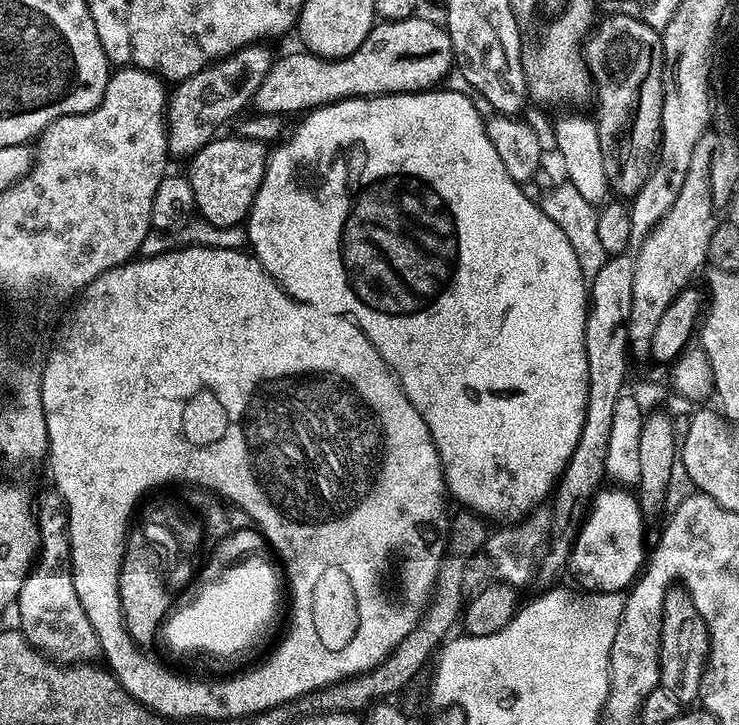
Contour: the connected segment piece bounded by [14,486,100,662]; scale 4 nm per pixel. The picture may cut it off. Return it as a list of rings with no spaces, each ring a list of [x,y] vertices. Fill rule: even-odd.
[[[48,486],[40,497],[35,497],[34,515],[40,544],[38,555],[22,582],[14,605],[15,611],[20,611],[19,631],[30,643],[57,661],[91,661],[92,655],[95,657],[99,653],[100,643],[94,634],[94,626],[90,626],[90,618],[86,618],[86,610],[82,610],[82,602],[78,602],[78,594],[74,594],[68,509],[55,487]]]

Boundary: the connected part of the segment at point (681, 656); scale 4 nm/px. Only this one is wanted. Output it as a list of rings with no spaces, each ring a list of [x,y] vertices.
[[[683,586],[669,588],[662,608],[658,684],[670,694],[674,694],[674,698],[681,706],[692,706],[699,701],[703,672],[708,664],[710,650],[711,638],[708,637],[707,624],[694,606],[694,600],[687,588]]]

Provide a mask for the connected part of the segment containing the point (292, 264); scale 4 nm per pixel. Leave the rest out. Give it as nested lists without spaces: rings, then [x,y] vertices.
[[[429,90],[429,91],[427,91],[427,92],[397,92],[397,93],[395,93],[395,94],[389,94],[389,95],[387,95],[387,96],[369,96],[369,97],[367,97],[367,96],[357,96],[357,97],[355,97],[355,98],[353,98],[353,99],[351,99],[351,100],[338,100],[338,101],[336,101],[336,103],[335,103],[335,104],[321,104],[321,105],[320,105],[320,107],[318,107],[318,108],[313,108],[313,109],[311,109],[311,111],[309,111],[309,112],[308,112],[308,113],[307,113],[307,114],[304,114],[304,115],[301,115],[301,116],[300,116],[300,117],[299,117],[299,120],[300,120],[300,125],[298,125],[298,126],[297,126],[297,128],[296,128],[296,129],[294,129],[294,130],[293,130],[293,132],[292,132],[292,133],[290,133],[290,134],[289,134],[289,136],[288,136],[288,137],[287,137],[287,135],[285,135],[285,136],[284,136],[284,137],[283,137],[283,139],[281,139],[281,140],[280,140],[280,141],[279,141],[279,143],[277,143],[277,144],[276,144],[276,145],[275,145],[275,147],[277,147],[277,148],[276,148],[276,149],[275,149],[275,148],[274,148],[274,147],[273,147],[273,148],[272,148],[272,149],[271,149],[271,151],[269,151],[269,154],[268,154],[268,161],[267,161],[267,162],[266,162],[266,170],[265,170],[265,171],[264,171],[264,177],[263,177],[263,178],[262,178],[262,182],[261,182],[261,183],[260,183],[260,185],[259,185],[259,186],[258,186],[258,190],[257,190],[257,191],[256,191],[256,197],[255,197],[255,198],[254,198],[254,202],[253,202],[253,203],[252,203],[252,208],[251,208],[251,209],[250,209],[250,210],[249,210],[249,212],[248,212],[248,218],[247,218],[247,221],[246,221],[246,244],[247,244],[247,247],[248,247],[248,248],[249,248],[249,249],[250,249],[250,251],[251,251],[251,253],[252,253],[252,255],[253,255],[253,256],[255,256],[255,257],[256,257],[256,261],[257,261],[257,262],[258,262],[258,263],[259,263],[259,264],[260,264],[260,265],[262,265],[262,266],[263,266],[263,267],[264,267],[264,268],[265,268],[265,269],[266,269],[266,270],[267,270],[267,271],[268,271],[268,273],[269,273],[269,274],[271,274],[271,276],[272,276],[272,277],[273,277],[273,278],[274,278],[274,279],[275,279],[275,280],[276,280],[276,281],[278,281],[278,283],[280,283],[280,287],[281,287],[281,288],[283,288],[283,289],[284,289],[284,291],[285,291],[285,292],[287,292],[287,293],[288,293],[288,295],[290,295],[290,296],[293,296],[293,298],[295,298],[295,300],[297,300],[297,301],[298,301],[298,302],[302,302],[302,303],[303,303],[303,304],[309,304],[309,305],[310,305],[310,306],[314,306],[314,310],[322,310],[322,311],[323,311],[323,312],[325,312],[325,313],[326,313],[326,314],[334,314],[334,315],[335,315],[335,316],[347,316],[347,317],[348,317],[348,319],[349,319],[349,320],[355,320],[355,321],[356,321],[356,324],[357,324],[357,326],[358,326],[358,327],[359,327],[359,328],[361,328],[361,329],[362,329],[362,330],[363,330],[363,331],[364,331],[364,333],[365,333],[365,334],[366,334],[366,338],[370,338],[370,342],[371,342],[371,343],[372,343],[372,344],[373,344],[373,346],[374,346],[374,347],[376,347],[376,349],[377,349],[377,350],[378,350],[378,354],[382,354],[382,358],[383,358],[383,359],[384,359],[384,361],[386,361],[386,363],[387,363],[387,364],[389,364],[389,366],[391,366],[391,367],[392,367],[392,372],[393,372],[393,374],[394,374],[394,375],[396,375],[396,376],[397,376],[397,378],[399,378],[399,380],[400,380],[400,385],[401,385],[401,386],[402,386],[402,390],[403,390],[403,391],[404,391],[404,393],[405,393],[405,394],[406,394],[406,398],[410,398],[410,402],[411,402],[411,403],[412,403],[412,405],[413,405],[413,406],[414,406],[414,410],[418,410],[418,414],[422,414],[422,418],[423,418],[423,419],[424,419],[424,421],[425,421],[425,422],[426,422],[426,426],[427,426],[427,427],[428,427],[428,429],[429,429],[429,430],[430,430],[430,434],[431,434],[431,435],[432,435],[432,440],[433,440],[433,442],[435,442],[435,443],[436,443],[436,448],[437,448],[437,449],[438,449],[438,451],[439,451],[439,452],[440,452],[440,461],[441,461],[441,462],[442,462],[442,466],[443,466],[443,467],[444,467],[444,482],[445,482],[445,485],[446,485],[446,488],[447,488],[447,491],[448,491],[448,492],[449,492],[449,493],[450,493],[450,496],[451,496],[451,499],[452,499],[452,500],[453,500],[453,501],[456,501],[456,500],[461,500],[461,502],[462,502],[462,503],[464,503],[464,504],[461,504],[461,505],[463,505],[463,507],[464,507],[464,508],[465,508],[465,509],[468,509],[468,510],[473,510],[473,511],[475,511],[475,512],[479,512],[479,513],[480,513],[480,514],[481,514],[481,515],[484,515],[484,516],[487,516],[487,517],[490,517],[490,518],[491,518],[491,516],[508,516],[508,517],[504,517],[504,518],[523,518],[523,517],[525,517],[525,516],[527,516],[527,515],[528,515],[528,513],[529,513],[529,512],[531,512],[531,511],[532,511],[532,509],[533,509],[533,508],[535,508],[535,507],[537,507],[537,505],[539,505],[539,504],[540,504],[540,503],[541,503],[541,501],[543,501],[543,500],[540,500],[540,499],[542,499],[542,498],[543,498],[543,496],[544,496],[544,495],[546,495],[546,494],[547,494],[547,492],[548,492],[548,495],[549,495],[549,492],[550,492],[550,491],[551,491],[551,490],[552,490],[552,489],[553,489],[553,488],[554,488],[554,487],[555,487],[555,486],[556,486],[556,485],[557,485],[557,482],[558,482],[558,479],[559,479],[559,478],[560,478],[560,476],[561,476],[561,475],[562,475],[562,473],[563,473],[563,472],[564,472],[564,468],[565,468],[565,466],[566,466],[566,465],[568,465],[568,460],[569,460],[569,458],[571,458],[571,457],[572,457],[572,455],[573,455],[573,454],[574,454],[574,446],[575,446],[575,445],[576,445],[576,440],[577,440],[577,439],[578,439],[578,437],[580,437],[580,435],[581,435],[581,434],[582,434],[582,422],[583,422],[583,421],[584,421],[584,415],[585,415],[585,414],[586,414],[586,402],[587,402],[587,401],[588,401],[588,371],[587,371],[587,370],[586,370],[586,346],[585,346],[585,345],[584,345],[584,327],[585,327],[585,326],[586,326],[586,322],[587,322],[587,321],[588,321],[588,305],[589,305],[589,303],[590,303],[590,288],[589,288],[589,285],[588,285],[588,284],[587,284],[587,283],[586,283],[586,277],[584,277],[584,275],[583,275],[583,274],[582,274],[582,266],[578,266],[578,254],[574,254],[574,246],[570,246],[570,238],[566,238],[566,234],[562,234],[562,230],[558,230],[558,226],[554,226],[554,222],[550,222],[550,218],[546,218],[546,214],[545,214],[545,213],[544,213],[544,212],[543,212],[543,211],[542,211],[542,210],[541,210],[541,208],[540,208],[540,206],[539,206],[539,203],[537,203],[537,201],[536,201],[536,200],[535,200],[535,199],[533,199],[533,200],[531,200],[531,198],[530,198],[530,197],[528,197],[528,196],[527,196],[527,194],[526,194],[526,193],[524,193],[524,192],[523,192],[523,190],[522,190],[522,189],[520,189],[520,188],[523,188],[523,187],[521,187],[521,185],[520,185],[520,184],[519,184],[519,183],[518,183],[518,182],[517,182],[517,180],[515,180],[515,179],[514,179],[514,178],[510,178],[510,174],[506,174],[506,166],[502,166],[502,158],[498,158],[498,150],[494,150],[494,142],[490,142],[490,138],[489,138],[489,137],[488,137],[488,125],[487,125],[487,123],[486,123],[486,120],[485,120],[485,117],[483,117],[483,118],[482,118],[482,117],[480,117],[480,112],[479,112],[479,110],[478,110],[478,109],[476,109],[476,104],[477,104],[477,101],[476,101],[476,100],[475,100],[475,99],[473,99],[473,97],[472,97],[472,96],[471,96],[471,95],[468,95],[468,96],[469,96],[469,97],[468,97],[468,96],[463,96],[463,94],[462,94],[462,93],[460,93],[460,92],[440,92],[440,91],[441,91],[441,90]]]

